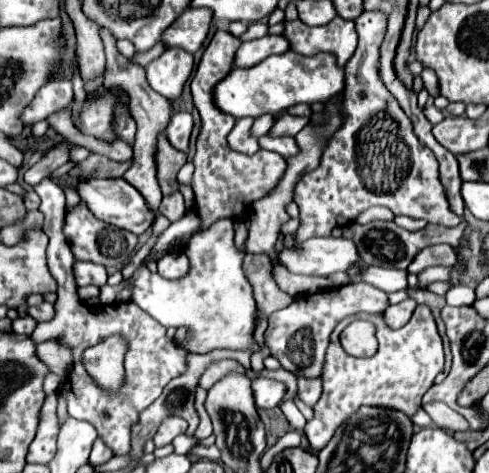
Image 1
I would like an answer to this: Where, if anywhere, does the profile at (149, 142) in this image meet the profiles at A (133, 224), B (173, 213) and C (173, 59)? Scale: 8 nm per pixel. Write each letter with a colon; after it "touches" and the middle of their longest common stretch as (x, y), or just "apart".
A: touches (140, 194)
B: touches (159, 205)
C: touches (154, 89)

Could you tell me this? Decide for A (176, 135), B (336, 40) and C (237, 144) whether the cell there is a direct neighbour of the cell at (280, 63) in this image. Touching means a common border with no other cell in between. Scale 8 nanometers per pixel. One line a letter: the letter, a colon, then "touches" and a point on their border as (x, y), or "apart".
A: apart
B: touches (318, 53)
C: touches (245, 117)

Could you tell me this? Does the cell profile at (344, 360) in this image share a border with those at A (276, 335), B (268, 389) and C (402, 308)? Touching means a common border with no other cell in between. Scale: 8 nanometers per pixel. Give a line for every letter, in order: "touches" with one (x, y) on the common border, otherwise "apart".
A: touches (335, 327)
B: apart
C: touches (399, 327)

